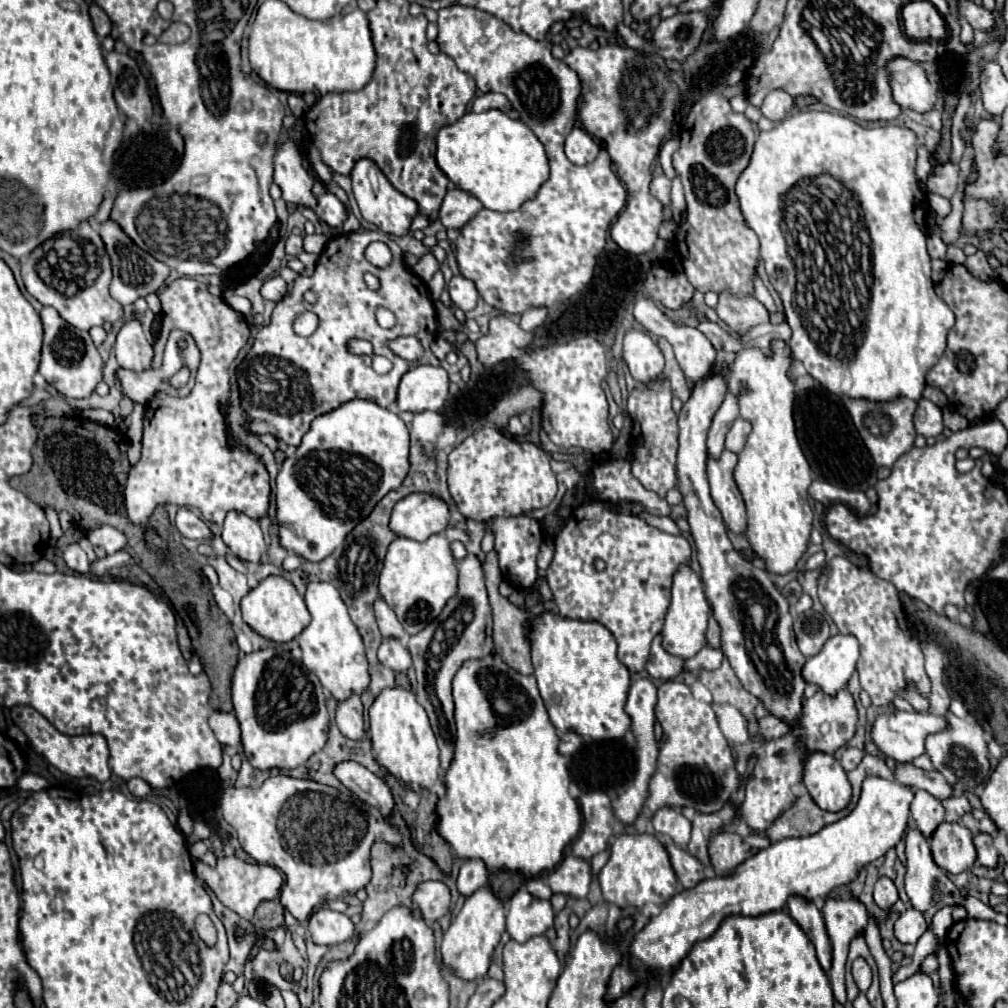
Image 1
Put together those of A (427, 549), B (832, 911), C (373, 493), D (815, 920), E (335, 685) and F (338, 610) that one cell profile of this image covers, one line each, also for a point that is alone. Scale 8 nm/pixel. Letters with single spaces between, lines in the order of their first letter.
A
B
C
D
E F

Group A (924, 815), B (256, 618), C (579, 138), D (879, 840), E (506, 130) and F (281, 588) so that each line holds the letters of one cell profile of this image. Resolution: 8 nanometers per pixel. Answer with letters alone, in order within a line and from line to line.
A
B F
C
D
E

